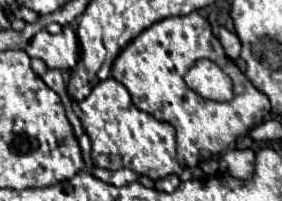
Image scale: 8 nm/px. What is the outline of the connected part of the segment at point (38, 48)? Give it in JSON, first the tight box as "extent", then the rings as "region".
{"extent":[24,23,80,71],"region":[[[68,23],[58,35],[42,29],[30,39],[24,51],[30,57],[42,59],[48,69],[70,71],[80,61],[80,41],[76,35],[76,27]]]}

